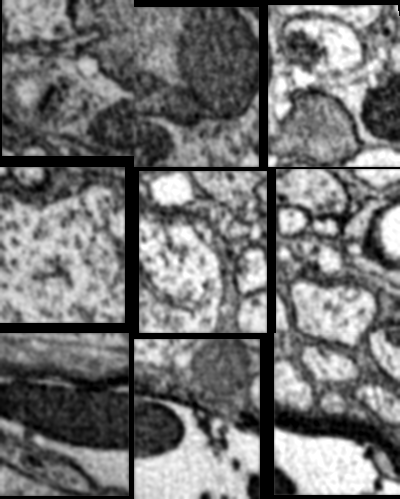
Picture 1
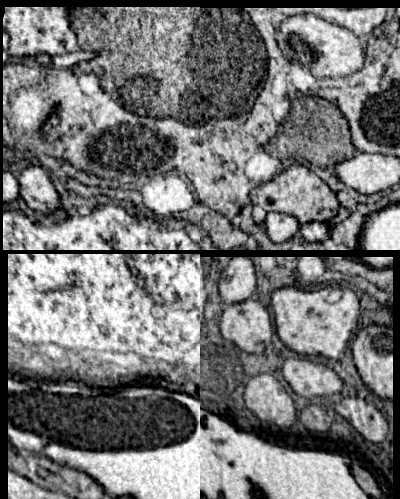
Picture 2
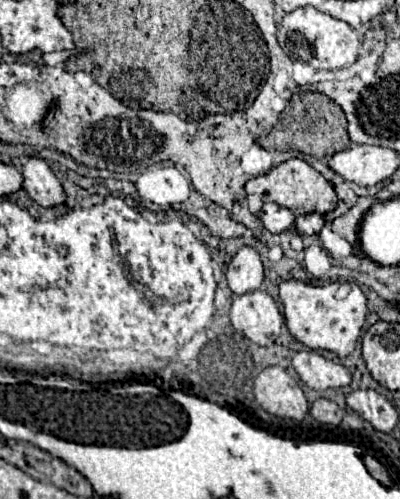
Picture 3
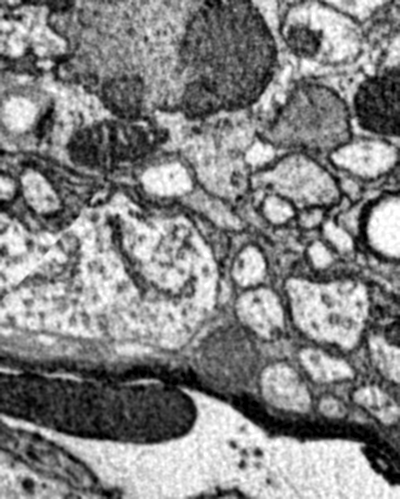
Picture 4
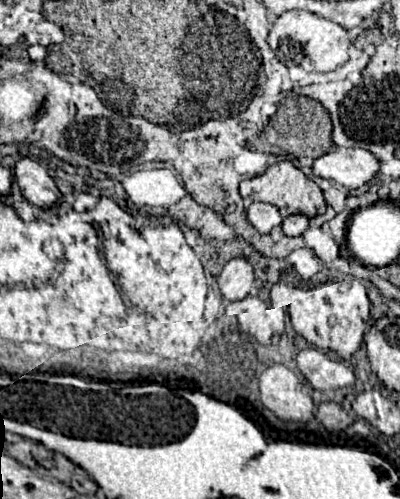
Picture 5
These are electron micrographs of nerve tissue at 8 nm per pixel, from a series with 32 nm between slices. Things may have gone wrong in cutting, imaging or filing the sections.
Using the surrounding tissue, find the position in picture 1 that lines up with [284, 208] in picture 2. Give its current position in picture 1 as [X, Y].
[291, 201]

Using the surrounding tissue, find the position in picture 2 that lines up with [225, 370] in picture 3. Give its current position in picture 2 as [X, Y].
[215, 378]

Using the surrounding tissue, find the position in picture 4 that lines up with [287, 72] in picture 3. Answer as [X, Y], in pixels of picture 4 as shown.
[292, 65]

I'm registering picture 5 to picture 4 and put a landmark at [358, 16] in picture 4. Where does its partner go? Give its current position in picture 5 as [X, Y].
[347, 24]

